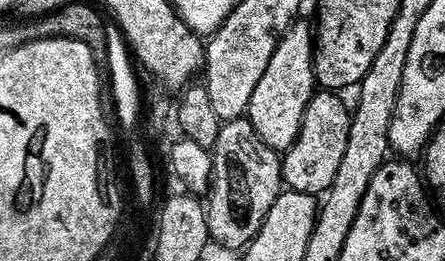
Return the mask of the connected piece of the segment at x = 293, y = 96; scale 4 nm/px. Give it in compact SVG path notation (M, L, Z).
M296 20L285 30L284 35L278 40L274 52L270 56L270 64L266 64L266 72L262 72L262 80L254 84L254 92L248 101L246 117L254 132L271 150L283 152L288 145L296 139L300 131L300 120L304 115L304 108L314 93L314 75L312 73L312 52L314 49L314 30L302 20Z

